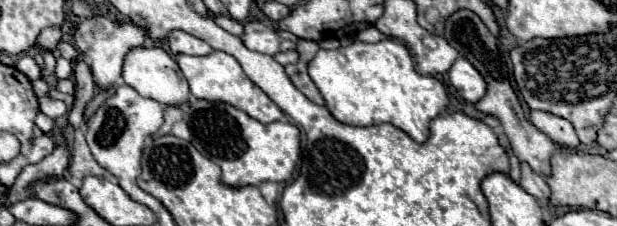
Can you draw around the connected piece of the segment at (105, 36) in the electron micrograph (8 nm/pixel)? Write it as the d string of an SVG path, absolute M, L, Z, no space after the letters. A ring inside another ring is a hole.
M96 16L96 18L88 18L84 20L76 34L74 34L74 42L78 46L78 50L82 52L82 60L88 64L88 68L92 70L92 78L94 78L94 84L100 92L104 90L110 90L118 80L120 80L120 74L122 74L122 64L124 64L124 58L126 54L136 48L136 46L142 46L146 44L146 32L134 24L128 24L128 22L110 22L108 18L104 16Z

